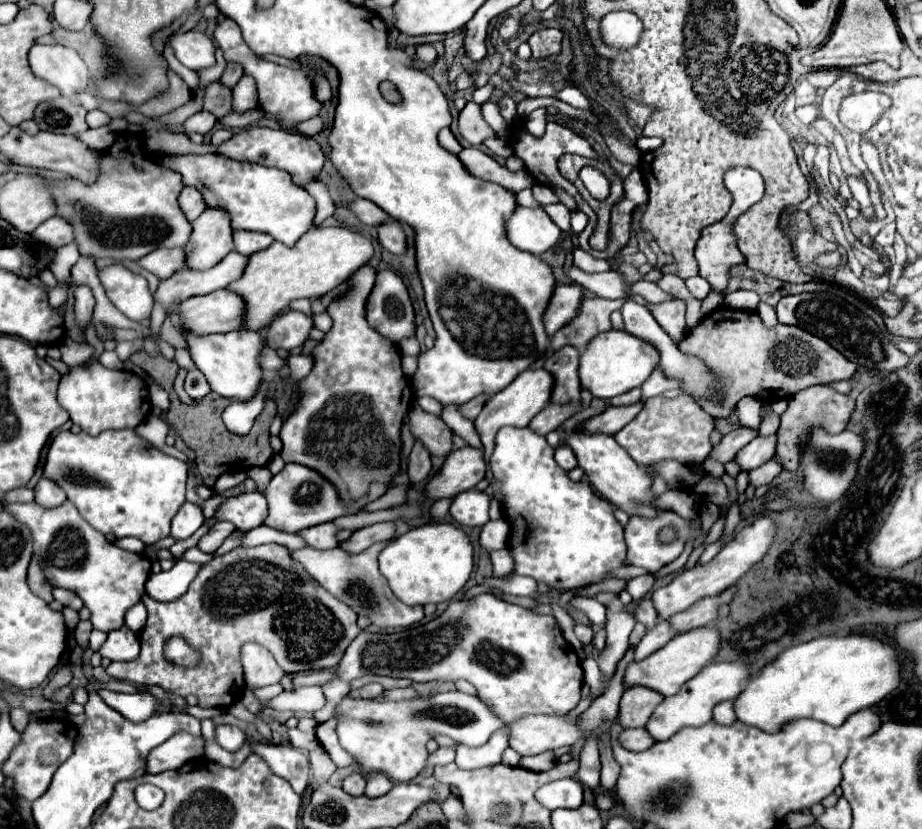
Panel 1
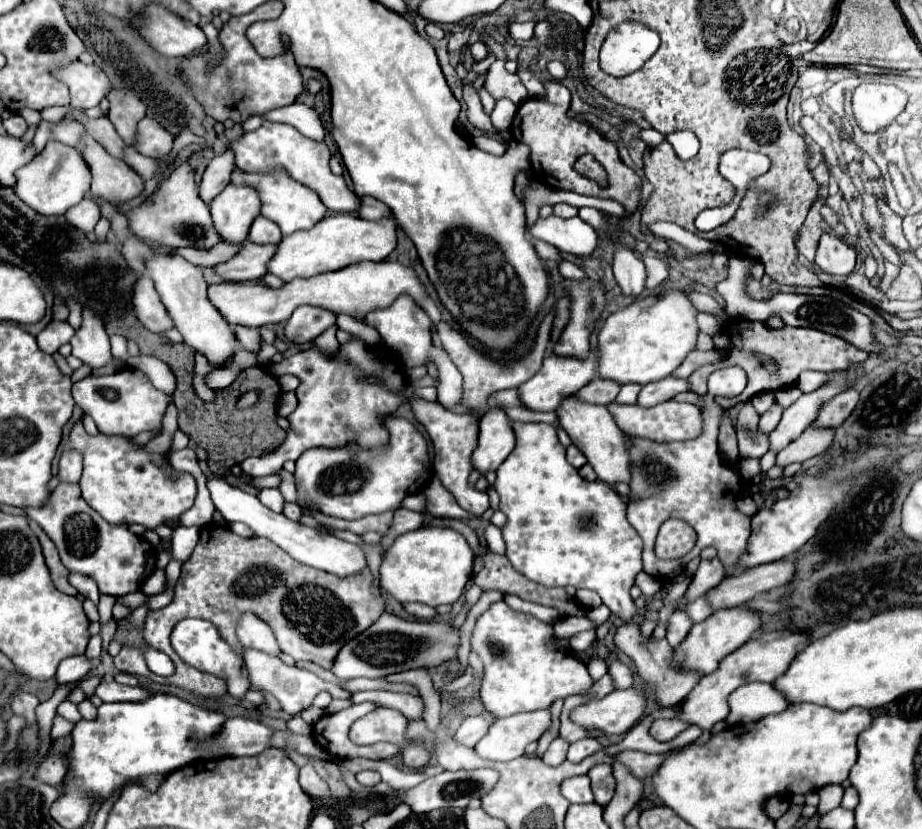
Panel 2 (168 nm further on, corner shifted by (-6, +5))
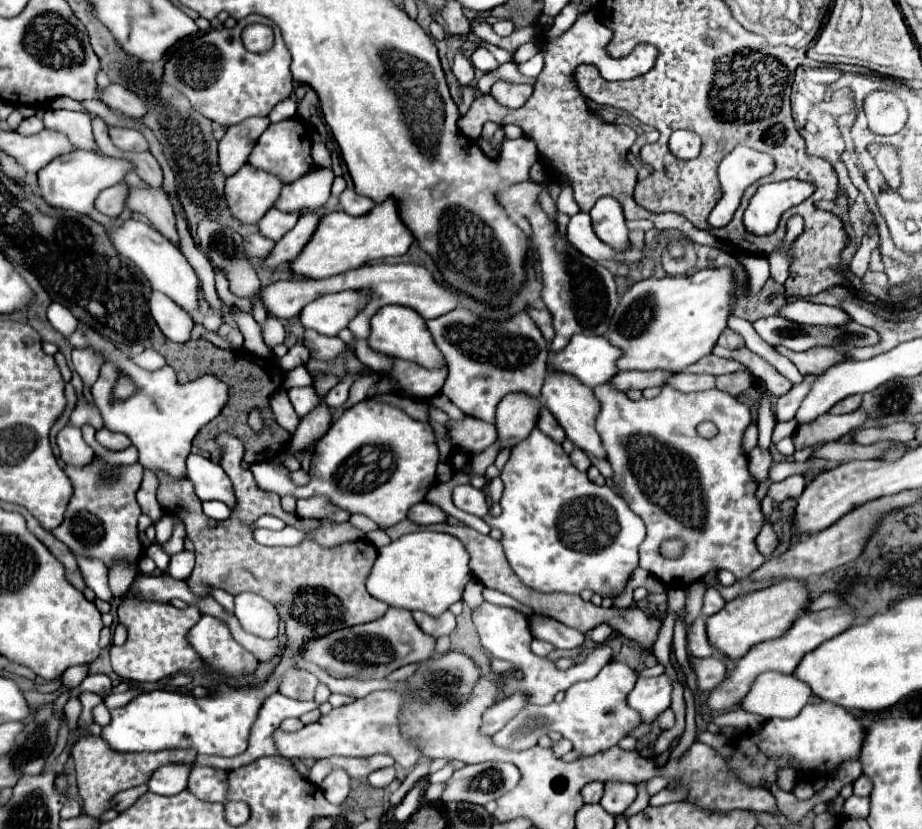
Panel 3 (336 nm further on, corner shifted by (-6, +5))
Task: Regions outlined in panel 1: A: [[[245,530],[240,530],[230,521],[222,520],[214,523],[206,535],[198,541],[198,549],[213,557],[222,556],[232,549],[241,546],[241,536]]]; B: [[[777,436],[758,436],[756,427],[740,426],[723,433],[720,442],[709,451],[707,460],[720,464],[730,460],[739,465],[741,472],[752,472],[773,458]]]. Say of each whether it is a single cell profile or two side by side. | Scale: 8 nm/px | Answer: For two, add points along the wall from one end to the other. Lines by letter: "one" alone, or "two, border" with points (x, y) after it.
A: two, border (236, 529), (223, 541), (212, 553)
B: two, border (757, 436), (748, 442), (733, 457), (733, 460)

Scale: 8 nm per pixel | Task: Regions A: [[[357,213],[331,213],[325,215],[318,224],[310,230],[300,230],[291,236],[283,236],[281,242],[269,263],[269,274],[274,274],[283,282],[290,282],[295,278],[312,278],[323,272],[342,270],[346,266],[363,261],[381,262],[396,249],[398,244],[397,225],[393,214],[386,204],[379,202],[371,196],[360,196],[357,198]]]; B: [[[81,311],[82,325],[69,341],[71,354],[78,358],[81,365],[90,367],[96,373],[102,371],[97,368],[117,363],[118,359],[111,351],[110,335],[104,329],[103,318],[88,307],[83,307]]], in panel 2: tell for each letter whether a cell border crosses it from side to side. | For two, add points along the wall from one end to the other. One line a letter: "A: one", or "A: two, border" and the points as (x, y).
A: two, border (355, 214), (370, 220), (377, 220), (385, 216), (392, 217)
B: one

